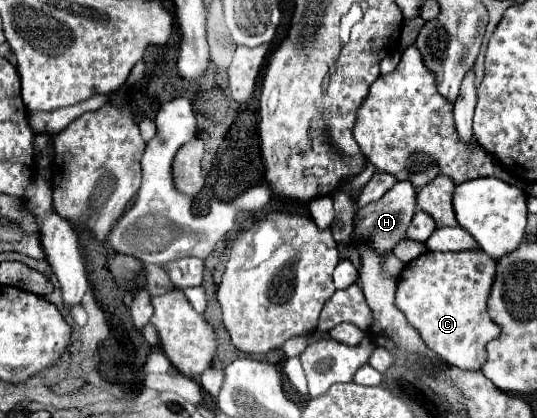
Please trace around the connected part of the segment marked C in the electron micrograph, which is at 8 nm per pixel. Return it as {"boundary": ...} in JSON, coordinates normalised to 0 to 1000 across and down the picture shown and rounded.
{"boundary":[[[870,596],[847,605],[795,600],[773,624],[758,629],[747,648],[736,701],[736,730],[758,758],[762,778],[777,787],[788,821],[829,868],[866,888],[892,888],[903,868],[903,825],[929,801],[929,782],[907,749],[907,715],[922,672],[922,653],[926,629],[918,629],[918,620],[911,620],[896,596]]]}

